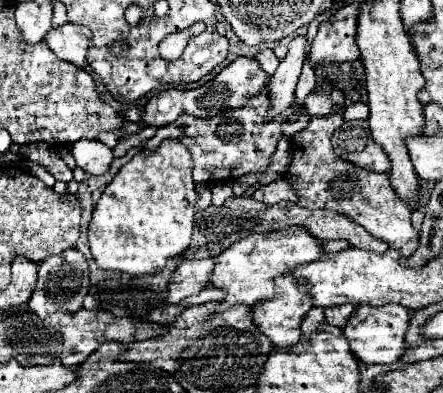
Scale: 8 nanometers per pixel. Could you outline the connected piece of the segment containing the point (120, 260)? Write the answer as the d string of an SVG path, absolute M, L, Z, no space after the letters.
M166 140L156 150L136 154L120 168L94 208L88 240L98 268L126 272L132 278L164 270L168 258L180 256L190 246L196 198L192 160L184 144Z

